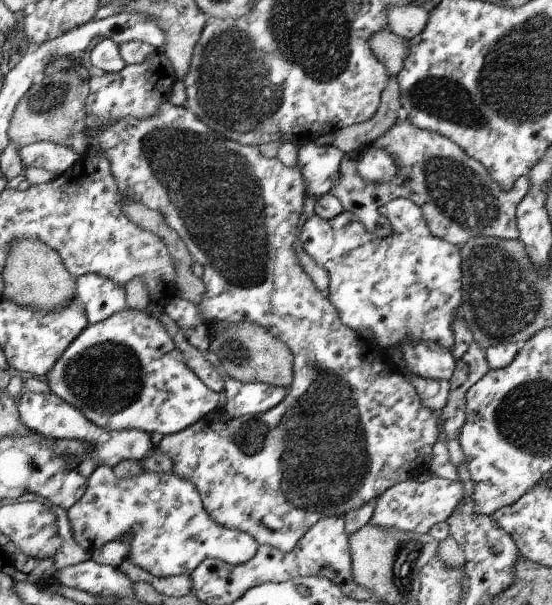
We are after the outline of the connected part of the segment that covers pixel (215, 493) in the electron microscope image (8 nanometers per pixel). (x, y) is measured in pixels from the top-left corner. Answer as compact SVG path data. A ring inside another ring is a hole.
M169 100L163 103L163 107L159 107L159 111L153 117L141 119L141 121L137 121L135 117L127 117L127 119L119 119L119 121L107 121L107 123L97 121L97 123L92 123L89 118L87 140L90 141L88 147L103 153L103 157L111 163L111 172L114 173L118 189L121 189L123 195L129 195L129 197L135 199L135 202L140 202L145 207L161 213L165 221L167 221L167 225L175 230L183 243L186 244L190 255L202 262L203 277L201 279L205 283L205 297L199 303L195 303L195 307L197 307L199 315L205 321L208 337L210 338L211 333L213 333L211 329L217 331L217 327L229 327L231 323L239 321L257 323L259 327L271 332L271 335L277 337L279 341L283 341L294 355L294 383L285 399L279 405L275 405L271 411L265 414L252 415L251 417L240 416L237 418L230 418L221 413L212 413L199 422L193 423L186 430L163 437L163 440L159 443L158 449L161 453L169 455L169 459L173 463L172 471L175 475L179 475L183 479L189 479L198 488L203 504L206 507L206 511L210 513L211 519L216 523L222 524L223 527L237 529L253 536L259 545L269 545L279 549L279 551L289 552L295 549L299 539L321 519L327 519L327 517L333 517L333 515L337 515L337 517L344 516L347 511L359 509L365 503L376 500L393 485L415 480L429 471L433 447L437 443L437 438L440 434L438 415L421 404L415 387L397 369L387 349L380 347L368 336L361 335L343 324L337 309L330 303L327 295L313 285L314 281L309 279L309 275L303 271L303 267L297 261L299 255L295 255L295 249L297 249L295 247L295 243L297 243L295 237L297 237L299 215L301 215L301 209L305 205L305 183L307 183L298 161L296 161L295 165L286 167L277 158L265 158L261 155L257 146L245 146L226 139L225 136L207 127L202 120L195 116L191 109L186 106L175 107L175 105L169 103Z

